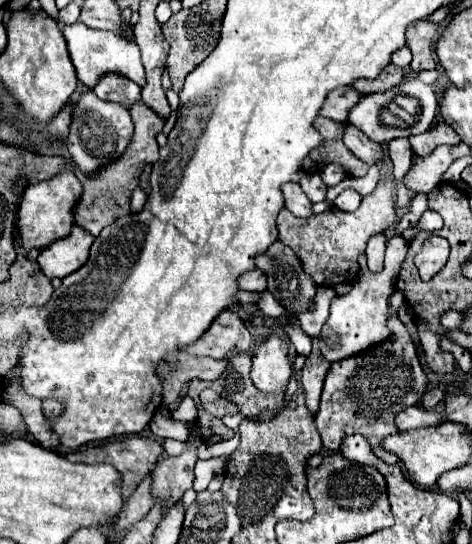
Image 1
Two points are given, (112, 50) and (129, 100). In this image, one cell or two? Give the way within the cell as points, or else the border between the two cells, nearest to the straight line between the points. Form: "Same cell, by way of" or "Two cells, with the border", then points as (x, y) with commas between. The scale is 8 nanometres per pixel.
Two cells, with the border (93, 89), (99, 83), (99, 80), (104, 79), (106, 75), (124, 76), (126, 79), (132, 80), (135, 84), (138, 84), (142, 87)

